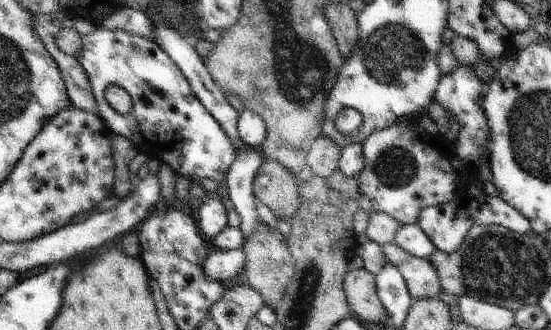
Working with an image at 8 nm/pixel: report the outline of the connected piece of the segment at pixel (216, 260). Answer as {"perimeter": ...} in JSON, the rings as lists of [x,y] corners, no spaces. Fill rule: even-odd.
{"perimeter":[[[243,249],[218,250],[209,253],[204,260],[204,274],[214,280],[230,280],[243,277],[245,272],[246,256]]]}

